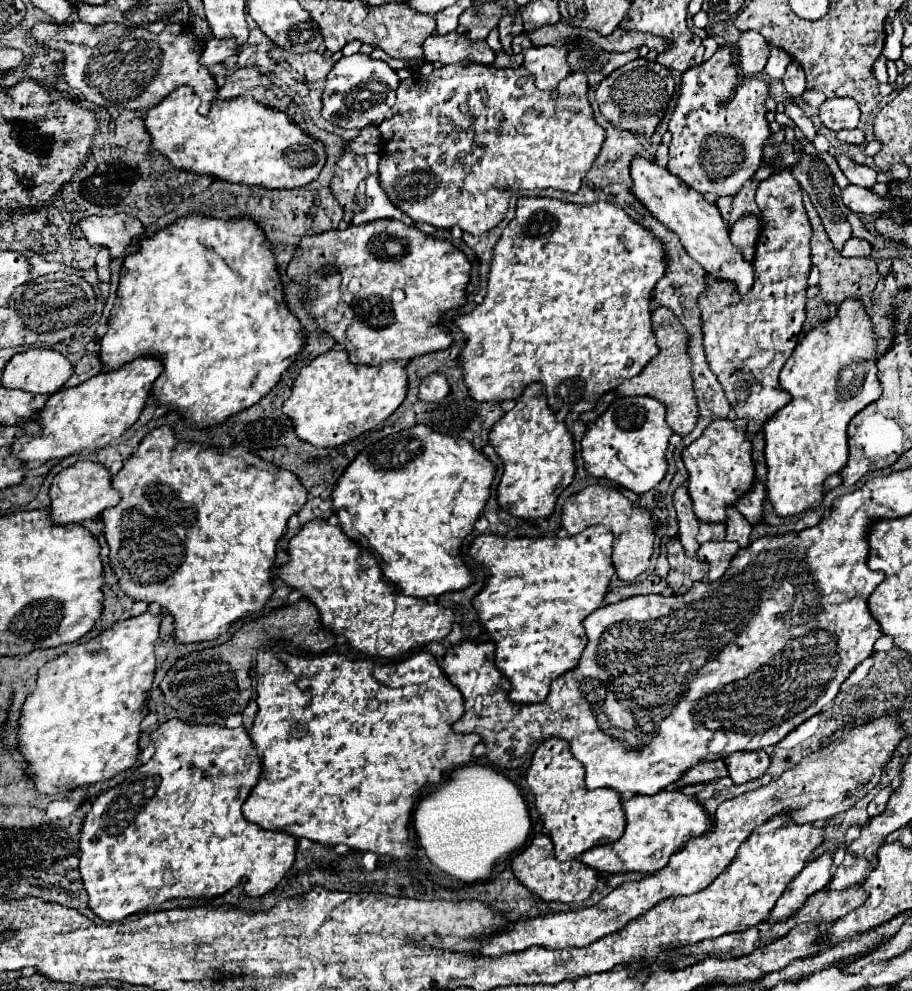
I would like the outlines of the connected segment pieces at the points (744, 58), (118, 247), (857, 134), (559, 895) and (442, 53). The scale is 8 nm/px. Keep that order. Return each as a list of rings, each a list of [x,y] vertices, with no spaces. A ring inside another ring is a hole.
[[[744,31],[738,37],[738,65],[744,75],[754,75],[764,71],[768,61],[766,39],[756,31]]]
[[[126,213],[118,215],[90,215],[82,219],[80,231],[90,245],[100,245],[110,251],[110,257],[120,257],[128,245],[144,235],[144,227],[136,217]]]
[[[852,129],[852,131],[838,131],[838,139],[844,143],[854,143],[854,145],[862,145],[864,143],[864,133],[860,129]]]
[[[536,835],[530,845],[512,859],[512,873],[514,877],[528,887],[532,893],[536,893],[538,897],[542,897],[544,901],[562,901],[562,903],[584,903],[590,893],[596,887],[596,877],[598,873],[594,869],[590,869],[588,865],[584,865],[580,859],[574,861],[566,861],[560,863],[554,857],[552,851],[552,841],[548,835]]]
[[[448,33],[448,35],[430,35],[424,45],[426,61],[448,65],[458,61],[474,61],[482,65],[492,65],[496,53],[486,45],[486,41],[470,41],[464,33]]]

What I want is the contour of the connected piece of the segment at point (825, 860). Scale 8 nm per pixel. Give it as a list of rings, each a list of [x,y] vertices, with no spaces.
[[[826,851],[814,861],[808,861],[802,873],[790,881],[788,889],[776,901],[768,921],[780,921],[784,917],[790,917],[792,913],[796,913],[796,909],[800,909],[800,905],[806,901],[808,895],[824,889],[832,879],[834,855],[836,855],[834,851]]]

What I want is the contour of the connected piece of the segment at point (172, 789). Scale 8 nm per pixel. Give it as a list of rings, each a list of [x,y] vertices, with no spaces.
[[[170,719],[170,721],[162,723],[154,733],[150,733],[150,741],[154,743],[154,749],[156,749],[154,757],[146,765],[140,765],[138,769],[134,769],[120,783],[120,793],[118,793],[118,787],[112,787],[108,791],[100,793],[92,801],[92,809],[84,819],[84,827],[80,833],[80,875],[84,881],[84,889],[88,893],[88,905],[94,911],[94,915],[98,915],[102,921],[122,921],[124,917],[144,911],[148,905],[164,903],[166,899],[176,899],[176,897],[196,899],[196,897],[222,895],[222,893],[230,891],[232,887],[236,887],[240,881],[244,883],[244,893],[252,895],[252,897],[260,897],[260,895],[272,891],[294,863],[296,837],[292,837],[286,831],[266,831],[266,829],[246,821],[240,811],[252,785],[256,785],[260,771],[262,771],[260,759],[256,755],[256,749],[252,745],[246,729],[244,727],[226,729],[226,727],[218,727],[218,725],[186,725],[178,719]]]

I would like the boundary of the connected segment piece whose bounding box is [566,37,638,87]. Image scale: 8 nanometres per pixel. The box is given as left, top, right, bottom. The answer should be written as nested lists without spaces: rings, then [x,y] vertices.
[[[574,37],[566,43],[568,63],[572,73],[580,71],[588,77],[588,85],[596,87],[604,77],[608,77],[614,69],[626,65],[628,61],[638,57],[638,49],[630,49],[626,53],[610,53],[598,47],[588,37]]]

